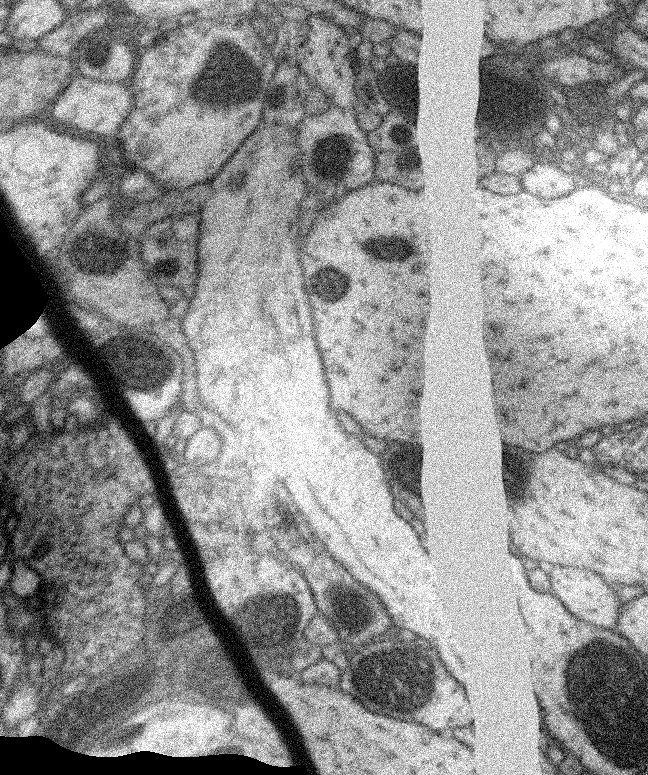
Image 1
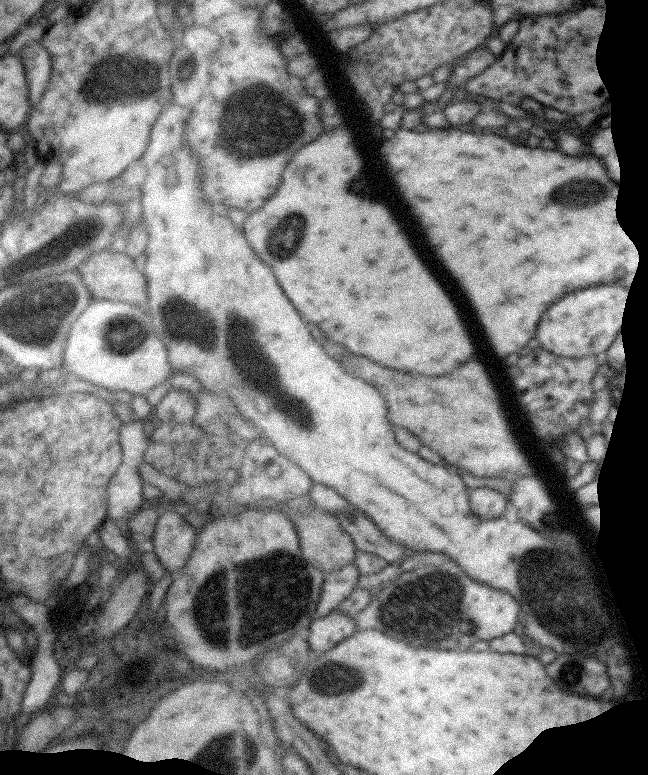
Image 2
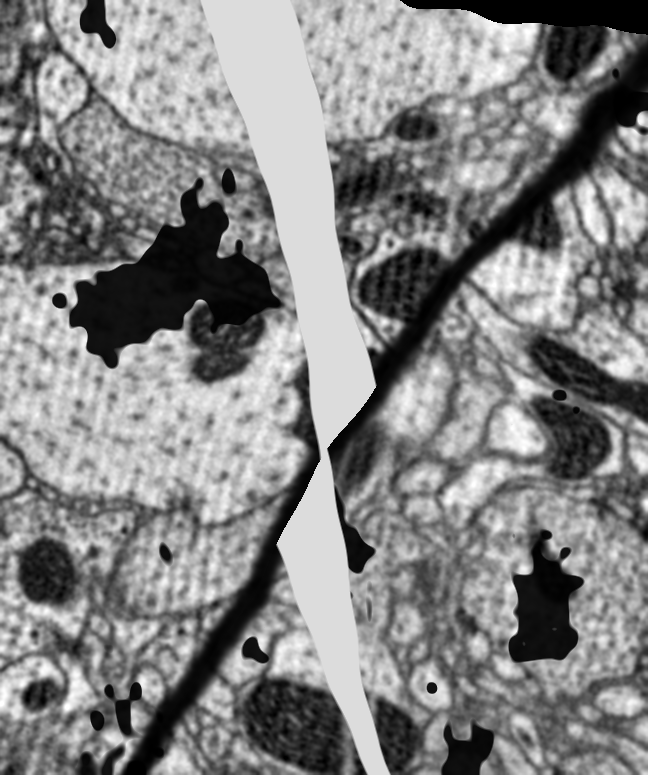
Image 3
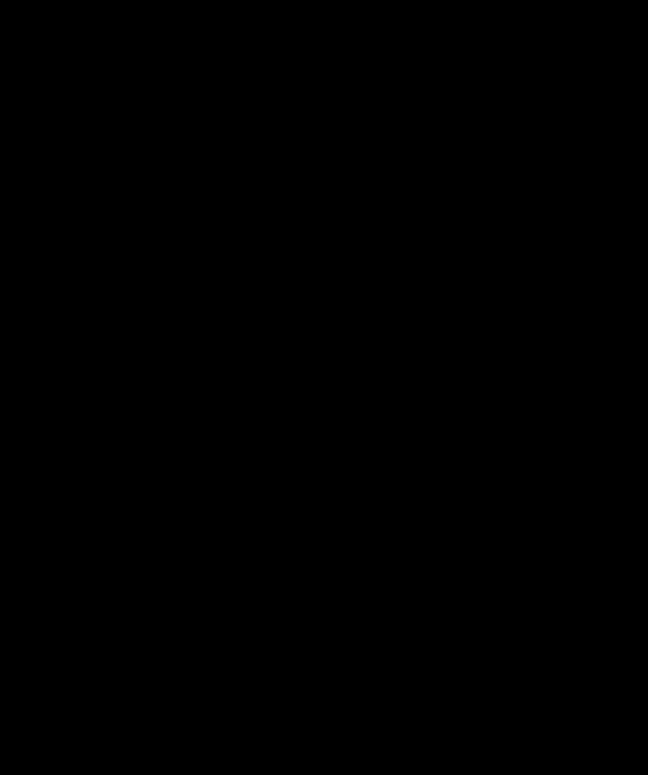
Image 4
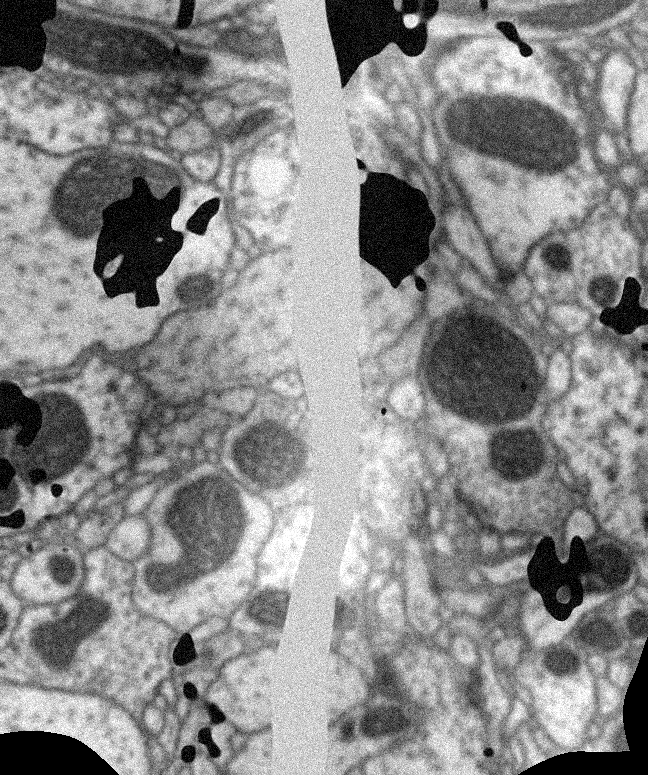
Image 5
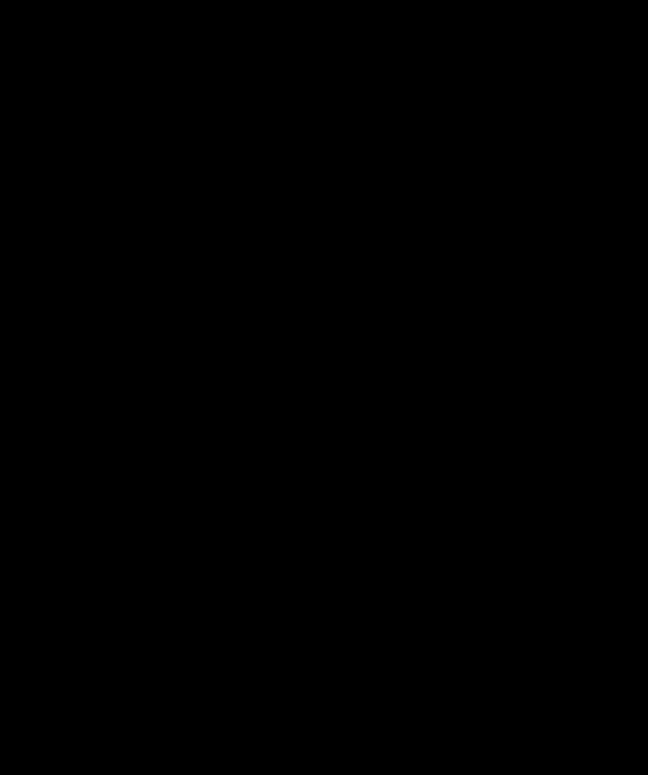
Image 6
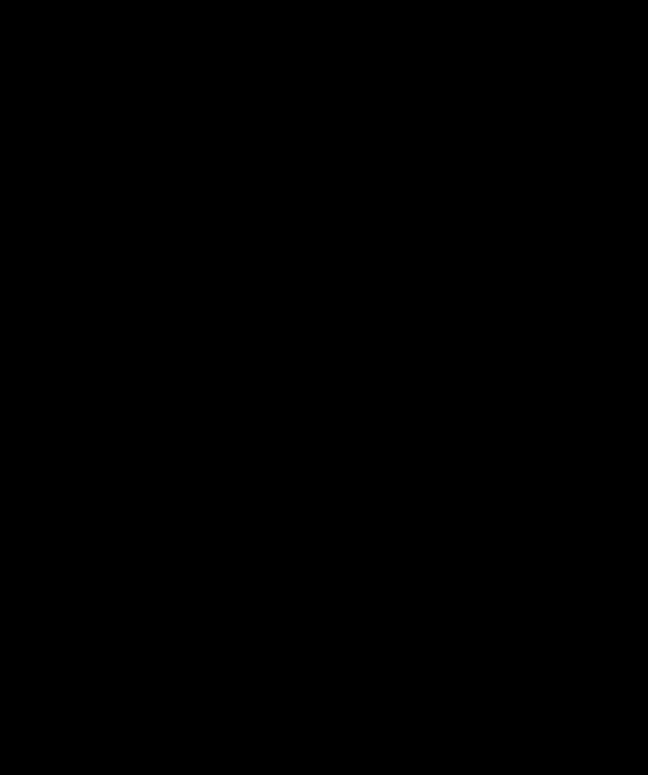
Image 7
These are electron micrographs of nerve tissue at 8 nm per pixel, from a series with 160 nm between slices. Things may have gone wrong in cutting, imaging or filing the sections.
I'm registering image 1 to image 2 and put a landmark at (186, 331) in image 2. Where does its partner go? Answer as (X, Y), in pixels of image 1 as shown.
(222, 373)

